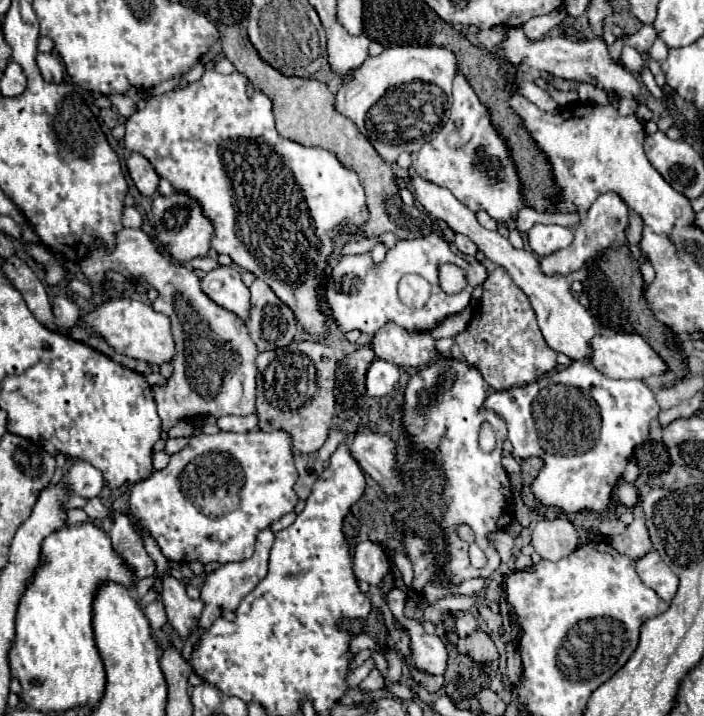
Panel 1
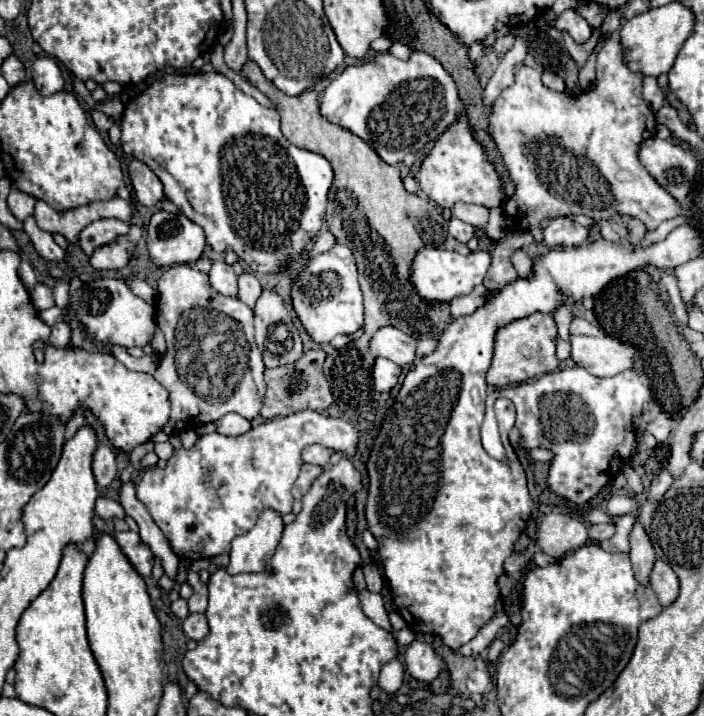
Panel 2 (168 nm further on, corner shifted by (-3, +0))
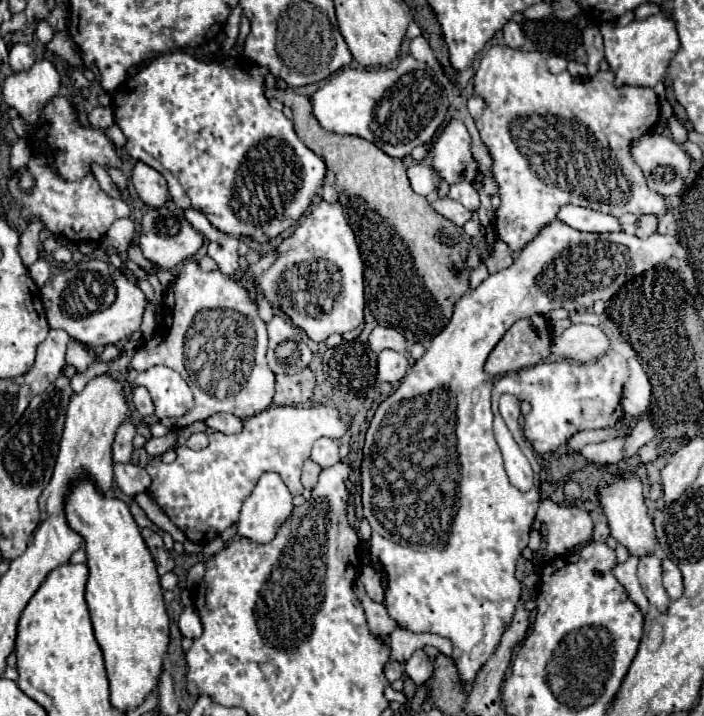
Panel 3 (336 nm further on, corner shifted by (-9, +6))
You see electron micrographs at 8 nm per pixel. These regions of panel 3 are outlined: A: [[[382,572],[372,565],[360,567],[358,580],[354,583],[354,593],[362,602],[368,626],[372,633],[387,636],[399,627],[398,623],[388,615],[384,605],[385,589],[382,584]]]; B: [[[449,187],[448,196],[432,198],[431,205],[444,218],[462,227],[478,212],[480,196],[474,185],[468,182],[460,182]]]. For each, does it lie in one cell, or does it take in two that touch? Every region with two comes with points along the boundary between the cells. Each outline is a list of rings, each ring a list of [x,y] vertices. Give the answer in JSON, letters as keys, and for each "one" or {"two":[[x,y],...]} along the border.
{"A":{"two":[[358,579],[369,597],[383,603]]},"B":{"two":[[447,197],[457,201],[474,214]]}}

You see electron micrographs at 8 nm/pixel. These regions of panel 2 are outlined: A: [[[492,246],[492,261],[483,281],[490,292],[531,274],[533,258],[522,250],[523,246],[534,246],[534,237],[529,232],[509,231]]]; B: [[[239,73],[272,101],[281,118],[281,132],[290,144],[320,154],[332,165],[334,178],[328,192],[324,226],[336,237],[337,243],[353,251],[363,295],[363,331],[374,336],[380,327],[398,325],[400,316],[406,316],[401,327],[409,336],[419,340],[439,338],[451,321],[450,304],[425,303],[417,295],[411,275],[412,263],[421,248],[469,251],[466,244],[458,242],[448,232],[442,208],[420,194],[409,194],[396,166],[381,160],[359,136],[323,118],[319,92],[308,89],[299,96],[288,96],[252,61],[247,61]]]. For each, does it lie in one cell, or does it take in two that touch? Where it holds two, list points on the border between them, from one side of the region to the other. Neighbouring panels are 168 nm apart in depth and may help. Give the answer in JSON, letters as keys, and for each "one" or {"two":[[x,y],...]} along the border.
{"A":{"two":[[521,249],[517,249],[511,256],[511,261],[518,277]]},"B":"one"}

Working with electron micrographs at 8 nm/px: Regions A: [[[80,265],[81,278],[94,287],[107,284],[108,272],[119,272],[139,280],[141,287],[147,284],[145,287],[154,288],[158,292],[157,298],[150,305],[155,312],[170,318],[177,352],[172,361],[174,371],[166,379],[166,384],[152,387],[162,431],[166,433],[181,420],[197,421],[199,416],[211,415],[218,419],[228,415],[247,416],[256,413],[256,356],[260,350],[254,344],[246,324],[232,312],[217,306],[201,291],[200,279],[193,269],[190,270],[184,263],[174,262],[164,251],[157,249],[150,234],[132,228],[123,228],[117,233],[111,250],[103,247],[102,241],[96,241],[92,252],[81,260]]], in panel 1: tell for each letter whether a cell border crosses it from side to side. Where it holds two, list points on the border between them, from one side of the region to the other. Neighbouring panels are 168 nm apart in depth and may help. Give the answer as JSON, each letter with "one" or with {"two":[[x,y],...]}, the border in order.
{"A":"one"}

